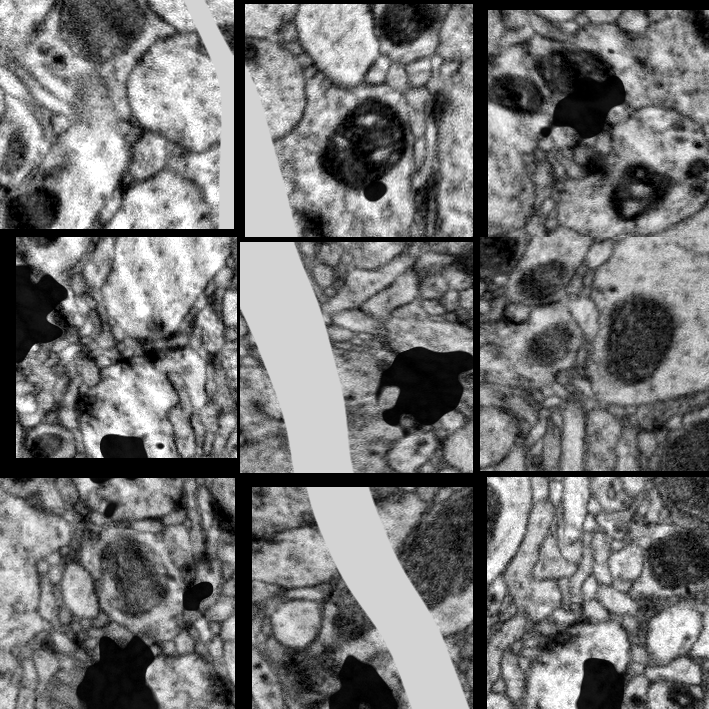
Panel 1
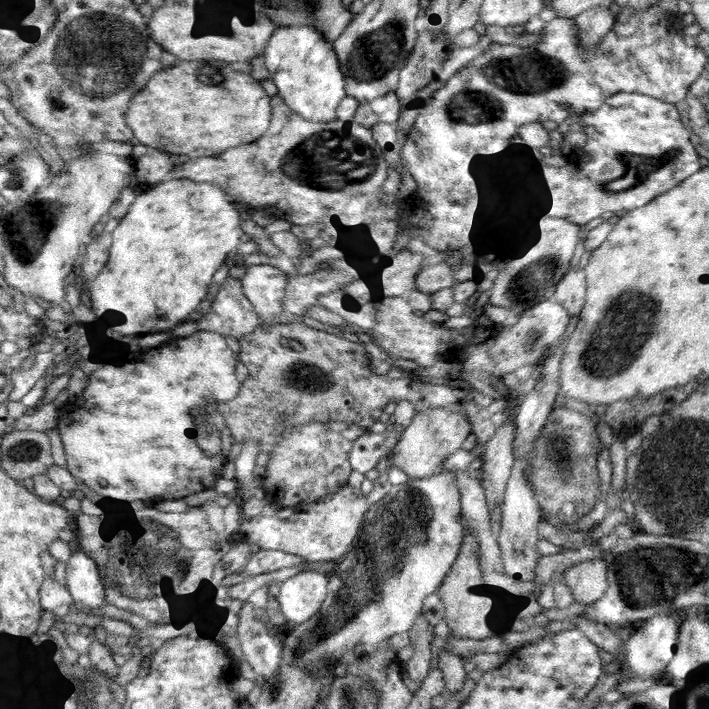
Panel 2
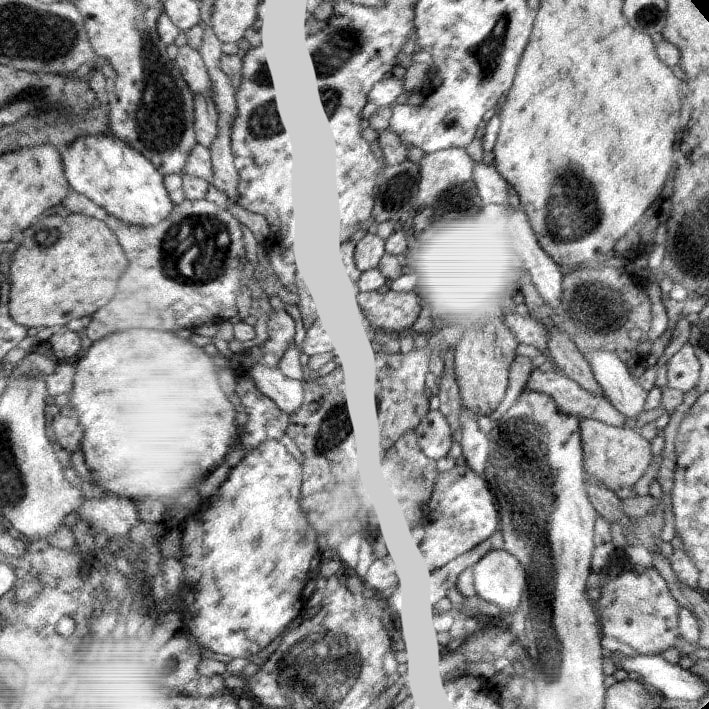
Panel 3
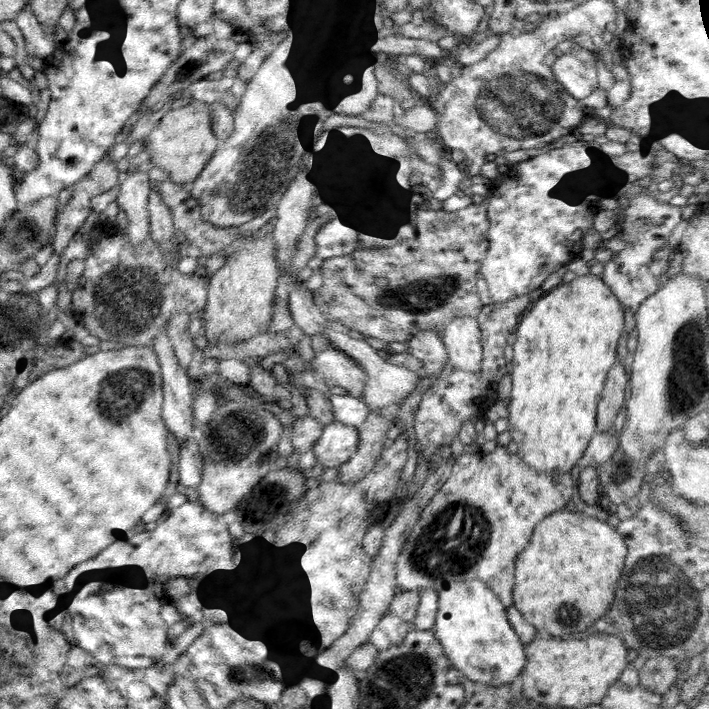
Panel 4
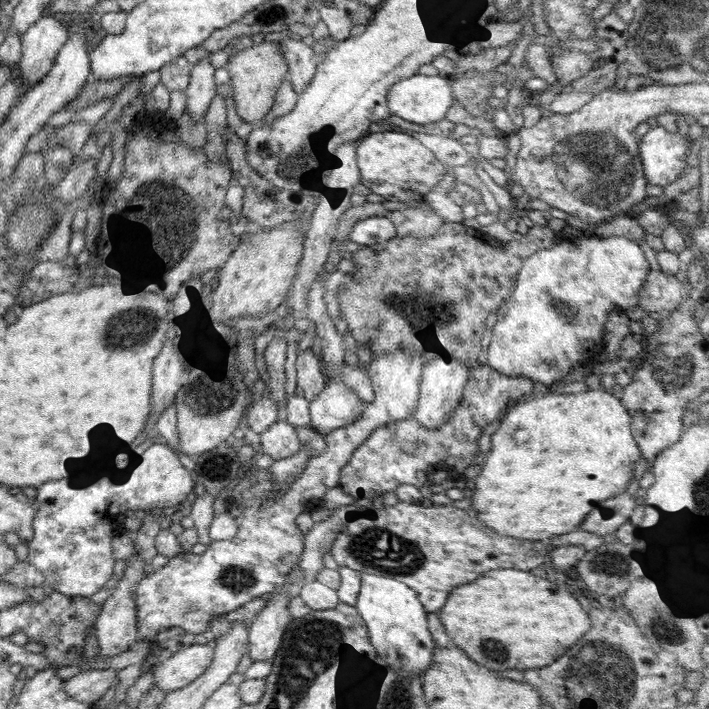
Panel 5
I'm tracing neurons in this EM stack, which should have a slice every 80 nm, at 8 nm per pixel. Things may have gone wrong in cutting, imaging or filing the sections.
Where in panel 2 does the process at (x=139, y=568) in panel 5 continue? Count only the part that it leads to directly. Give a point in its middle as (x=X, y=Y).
(x=597, y=23)

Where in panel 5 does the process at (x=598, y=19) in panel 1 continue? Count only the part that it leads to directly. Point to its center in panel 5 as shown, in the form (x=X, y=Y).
(x=87, y=686)

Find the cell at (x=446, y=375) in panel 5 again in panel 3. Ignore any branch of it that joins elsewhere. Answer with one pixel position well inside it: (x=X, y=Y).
(x=286, y=391)

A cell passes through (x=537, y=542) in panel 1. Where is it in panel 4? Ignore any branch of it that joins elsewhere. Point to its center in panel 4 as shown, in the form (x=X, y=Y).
(x=179, y=141)

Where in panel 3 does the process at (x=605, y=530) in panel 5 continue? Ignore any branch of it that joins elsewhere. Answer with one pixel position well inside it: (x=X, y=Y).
(x=68, y=430)

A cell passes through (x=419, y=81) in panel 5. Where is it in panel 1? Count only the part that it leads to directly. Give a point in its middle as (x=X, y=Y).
(x=296, y=623)

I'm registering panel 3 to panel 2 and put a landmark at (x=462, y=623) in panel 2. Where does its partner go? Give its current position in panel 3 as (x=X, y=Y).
(x=626, y=469)

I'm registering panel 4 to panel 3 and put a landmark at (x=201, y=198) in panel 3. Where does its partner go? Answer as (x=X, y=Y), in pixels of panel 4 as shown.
(x=408, y=595)

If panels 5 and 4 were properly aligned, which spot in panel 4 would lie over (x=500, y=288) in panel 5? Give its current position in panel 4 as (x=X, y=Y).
(x=477, y=246)

